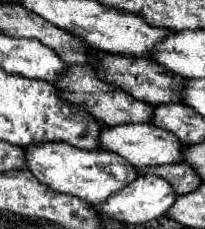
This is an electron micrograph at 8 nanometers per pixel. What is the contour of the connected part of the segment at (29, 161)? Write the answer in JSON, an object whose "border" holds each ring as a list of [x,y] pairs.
{"border":[[[34,143],[24,147],[26,153],[26,167],[28,171],[46,187],[58,193],[74,195],[90,205],[98,205],[106,201],[112,193],[126,187],[130,181],[138,177],[136,167],[124,161],[116,153],[106,151],[86,151],[72,147],[68,143]]]}

